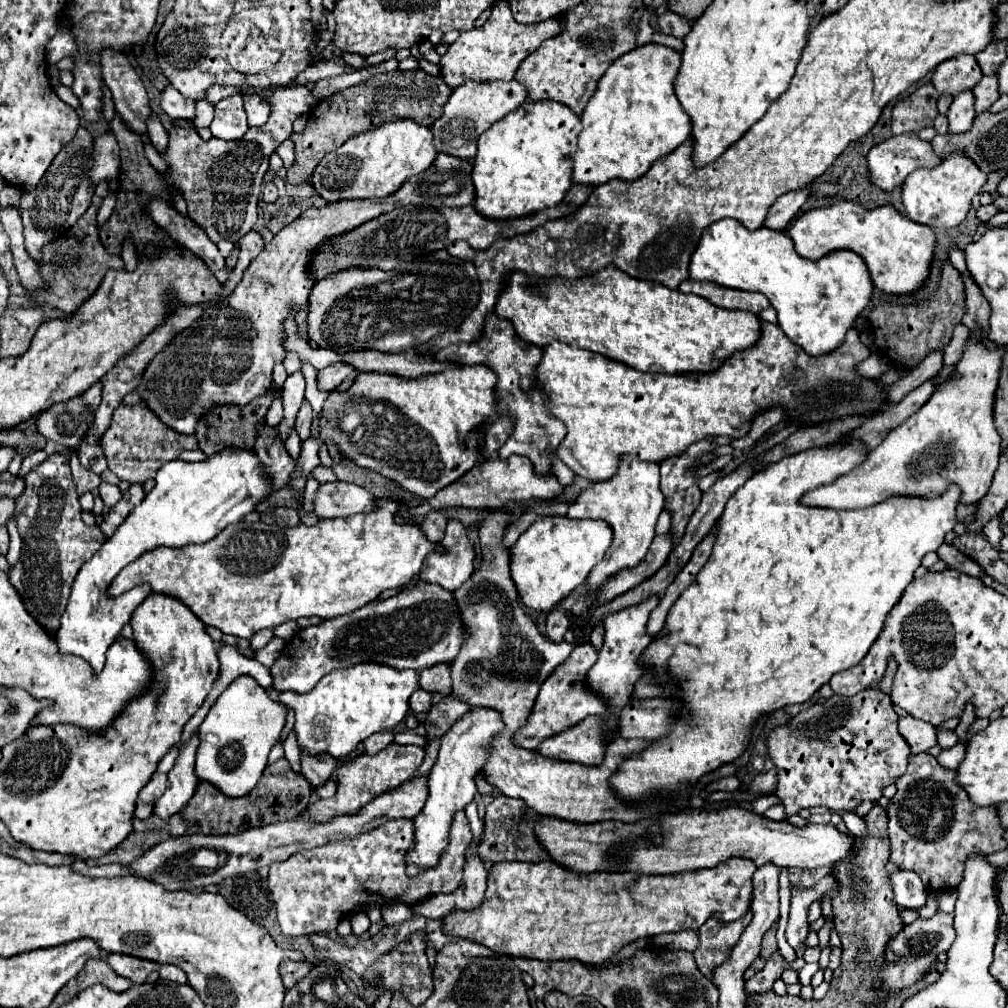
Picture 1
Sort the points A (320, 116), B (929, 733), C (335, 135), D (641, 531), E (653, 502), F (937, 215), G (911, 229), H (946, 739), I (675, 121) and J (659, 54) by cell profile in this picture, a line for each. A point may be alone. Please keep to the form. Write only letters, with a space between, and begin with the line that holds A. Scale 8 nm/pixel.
A C
B
D E
F
G
H
I J

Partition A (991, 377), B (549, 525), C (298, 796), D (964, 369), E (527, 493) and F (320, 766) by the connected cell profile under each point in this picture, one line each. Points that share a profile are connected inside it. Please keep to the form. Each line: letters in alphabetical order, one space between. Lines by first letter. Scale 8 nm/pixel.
A D
B
C
E
F

